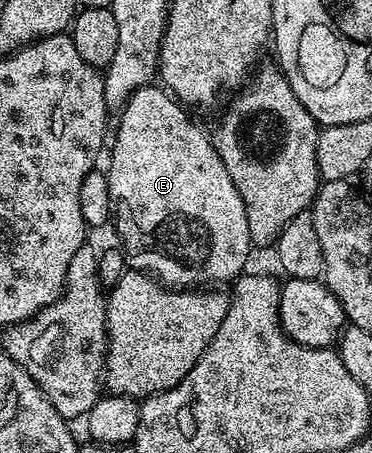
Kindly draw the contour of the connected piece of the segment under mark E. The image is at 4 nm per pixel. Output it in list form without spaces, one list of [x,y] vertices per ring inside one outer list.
[[[148,86],[137,90],[127,99],[118,113],[119,129],[116,132],[114,129],[113,132],[115,145],[111,148],[111,165],[105,168],[113,225],[115,224],[115,232],[119,235],[124,250],[127,251],[126,267],[136,272],[146,272],[147,275],[154,276],[160,284],[166,284],[168,288],[176,290],[195,290],[200,286],[223,286],[226,280],[234,281],[244,271],[246,258],[253,249],[249,234],[249,218],[245,218],[247,209],[245,202],[241,202],[241,194],[237,194],[237,186],[233,186],[233,178],[229,178],[229,170],[225,170],[225,164],[221,162],[214,144],[211,143],[210,135],[206,131],[203,133],[187,115],[189,115],[188,109],[162,87]]]

